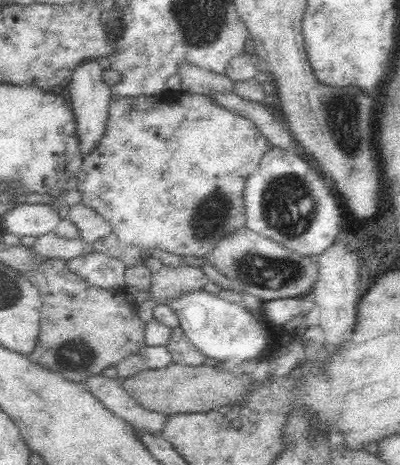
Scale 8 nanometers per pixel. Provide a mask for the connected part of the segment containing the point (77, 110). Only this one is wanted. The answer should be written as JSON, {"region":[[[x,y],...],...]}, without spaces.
{"region":[[[99,61],[83,62],[77,66],[72,74],[71,82],[67,86],[68,94],[71,96],[71,109],[73,111],[76,135],[78,136],[78,149],[83,158],[97,148],[105,132],[105,124],[109,120],[109,106],[112,94],[110,86],[104,81]]]}

